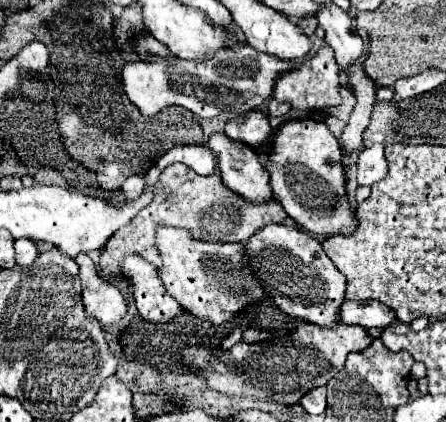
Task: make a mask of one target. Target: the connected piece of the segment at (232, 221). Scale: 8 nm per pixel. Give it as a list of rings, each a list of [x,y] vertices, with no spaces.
[[[171,164],[167,166],[159,182],[155,184],[155,194],[149,206],[145,206],[127,226],[119,228],[111,240],[107,240],[103,252],[101,252],[101,274],[107,280],[115,280],[115,284],[131,286],[131,280],[123,276],[121,262],[127,254],[139,254],[147,262],[151,262],[157,270],[161,270],[161,256],[155,246],[155,232],[159,226],[175,226],[189,230],[191,238],[205,240],[205,242],[243,242],[251,238],[255,232],[265,228],[267,224],[281,224],[287,218],[281,204],[277,200],[271,200],[269,204],[247,204],[245,200],[239,200],[235,192],[227,192],[223,180],[219,174],[199,176],[191,168],[183,164]]]

